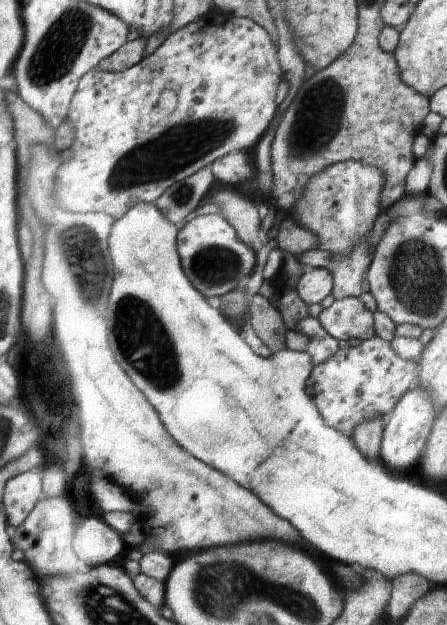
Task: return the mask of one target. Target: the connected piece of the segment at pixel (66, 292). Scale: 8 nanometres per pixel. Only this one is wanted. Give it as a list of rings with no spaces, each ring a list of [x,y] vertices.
[[[44,145],[38,147],[34,157],[34,167],[30,171],[30,199],[34,201],[38,213],[48,223],[48,253],[46,253],[46,267],[44,267],[43,278],[48,291],[52,294],[55,304],[55,334],[60,344],[64,361],[70,369],[71,386],[78,411],[82,415],[80,423],[80,437],[86,445],[86,461],[88,465],[96,467],[95,470],[104,470],[112,475],[120,484],[128,489],[128,493],[135,497],[140,507],[148,507],[150,513],[143,519],[145,539],[136,549],[143,556],[149,553],[161,551],[168,553],[175,558],[196,553],[198,549],[208,547],[224,547],[224,545],[236,545],[240,541],[258,541],[259,539],[270,539],[289,543],[308,551],[310,555],[317,552],[307,540],[304,540],[300,531],[285,520],[283,516],[277,516],[271,507],[263,502],[249,488],[236,483],[235,479],[227,476],[223,471],[208,465],[204,460],[198,459],[195,455],[178,443],[171,431],[168,431],[162,415],[156,409],[155,403],[148,399],[148,396],[135,379],[116,357],[115,350],[111,346],[110,327],[108,327],[108,303],[110,303],[114,280],[116,279],[115,265],[112,261],[110,247],[110,236],[116,218],[106,212],[74,213],[60,207],[60,201],[56,199],[56,183],[58,183],[58,169],[62,165],[62,153],[56,145]]]

